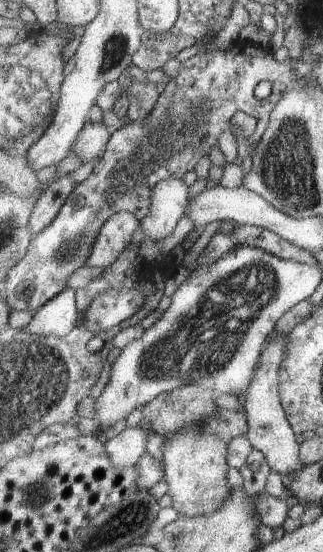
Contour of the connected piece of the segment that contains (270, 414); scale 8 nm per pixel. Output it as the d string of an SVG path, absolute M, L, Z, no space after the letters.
M284 334L270 338L265 350L261 353L261 362L251 381L251 386L242 399L249 423L247 438L255 449L263 453L270 469L283 476L291 476L305 466L300 457L301 444L296 441L297 433L289 421L281 401L280 370L285 360L288 342L288 335Z

